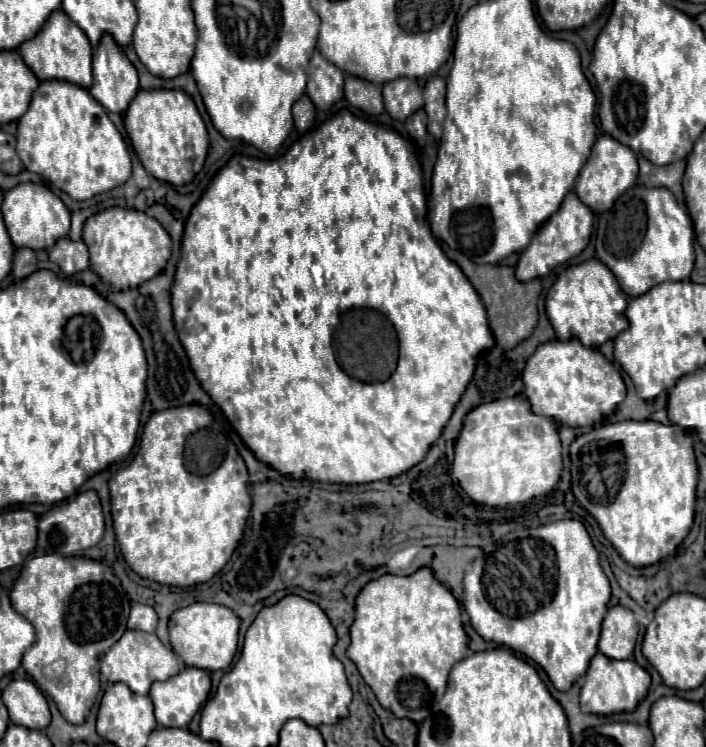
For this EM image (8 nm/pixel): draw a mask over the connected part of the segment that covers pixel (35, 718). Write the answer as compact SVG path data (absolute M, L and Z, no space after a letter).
M12 680L2 692L2 700L8 708L12 724L28 726L30 730L48 728L48 702L32 680Z

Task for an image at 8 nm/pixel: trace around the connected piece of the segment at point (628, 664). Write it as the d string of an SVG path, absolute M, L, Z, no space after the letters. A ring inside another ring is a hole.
M596 654L590 662L590 668L582 682L582 694L580 694L580 706L582 712L590 714L616 714L616 712L632 712L638 702L646 696L650 688L650 674L638 666L634 660L612 660L604 654Z

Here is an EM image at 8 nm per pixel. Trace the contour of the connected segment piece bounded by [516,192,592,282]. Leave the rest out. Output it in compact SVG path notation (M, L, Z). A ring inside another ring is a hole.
M570 192L562 202L560 210L544 222L544 226L534 234L528 248L520 254L520 260L516 266L516 278L520 282L528 282L528 280L546 276L556 266L578 256L588 246L590 234L592 234L592 212L588 206L580 202L580 198L576 198L574 192Z

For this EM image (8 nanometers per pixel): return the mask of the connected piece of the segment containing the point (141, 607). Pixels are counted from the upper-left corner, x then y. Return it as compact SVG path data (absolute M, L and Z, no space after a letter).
M132 604L132 612L128 618L128 628L130 630L140 630L140 632L154 632L158 624L156 610L146 604Z

